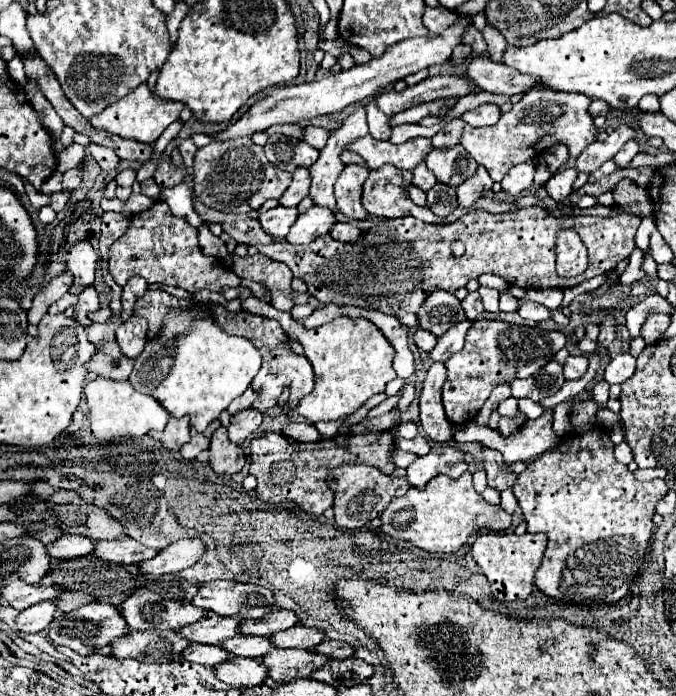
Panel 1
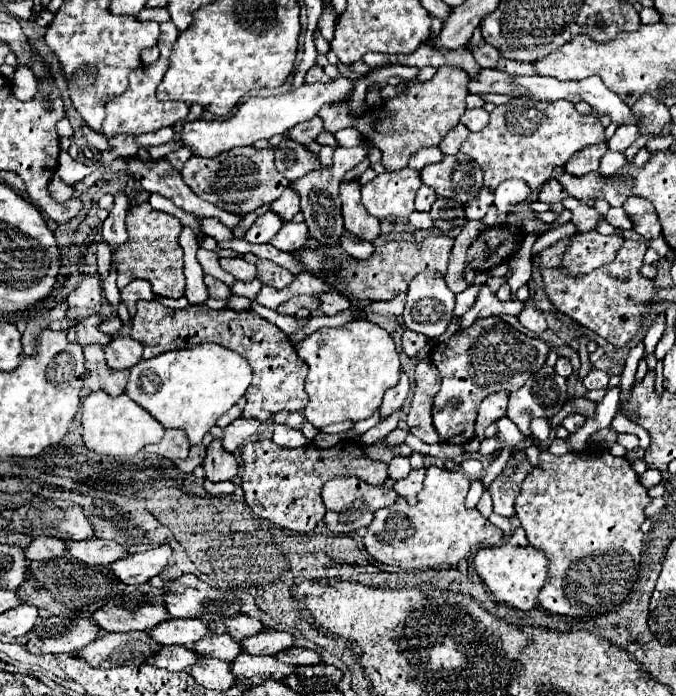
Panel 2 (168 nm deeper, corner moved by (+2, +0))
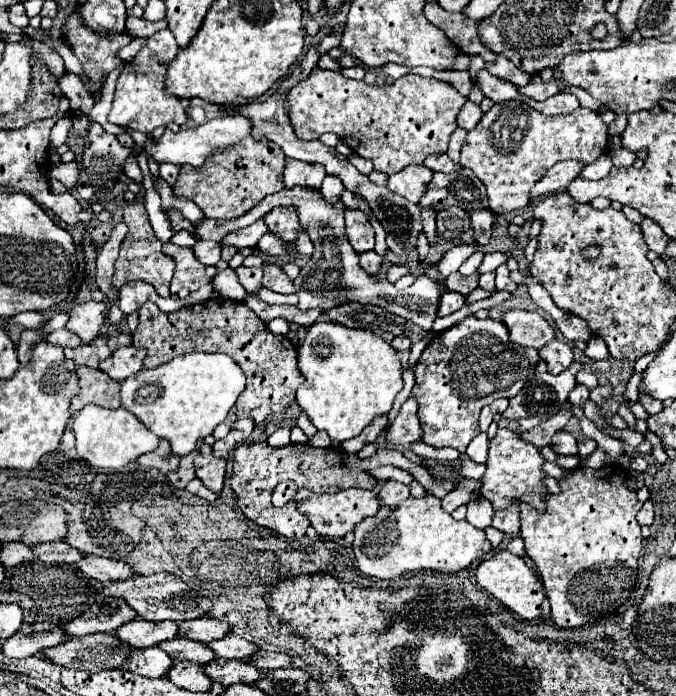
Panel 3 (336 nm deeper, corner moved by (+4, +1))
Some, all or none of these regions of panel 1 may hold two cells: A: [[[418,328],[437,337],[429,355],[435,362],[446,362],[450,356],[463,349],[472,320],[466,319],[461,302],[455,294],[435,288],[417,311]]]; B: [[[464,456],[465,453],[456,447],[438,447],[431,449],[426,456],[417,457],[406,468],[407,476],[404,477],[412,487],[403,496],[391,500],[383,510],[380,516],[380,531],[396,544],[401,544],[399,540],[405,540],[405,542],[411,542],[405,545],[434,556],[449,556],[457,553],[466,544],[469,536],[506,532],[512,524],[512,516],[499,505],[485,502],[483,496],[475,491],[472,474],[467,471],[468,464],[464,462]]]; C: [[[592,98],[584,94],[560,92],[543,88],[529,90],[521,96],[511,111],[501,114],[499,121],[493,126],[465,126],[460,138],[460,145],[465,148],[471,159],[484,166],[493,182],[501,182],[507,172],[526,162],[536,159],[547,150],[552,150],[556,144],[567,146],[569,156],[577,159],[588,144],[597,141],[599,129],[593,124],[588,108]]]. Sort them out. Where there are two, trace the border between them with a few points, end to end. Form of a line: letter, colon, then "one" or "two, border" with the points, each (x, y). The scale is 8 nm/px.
A: two, border (465, 319), (455, 323), (437, 337)
B: two, border (467, 471), (456, 479), (443, 474), (435, 475), (422, 489), (412, 487)
C: one

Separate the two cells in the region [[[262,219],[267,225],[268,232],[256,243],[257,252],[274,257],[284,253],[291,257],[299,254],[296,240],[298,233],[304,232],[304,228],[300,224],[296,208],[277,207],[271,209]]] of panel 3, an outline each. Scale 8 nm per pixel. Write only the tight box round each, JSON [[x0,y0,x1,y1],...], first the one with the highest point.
[[262,206,304,257],[256,233,286,257]]

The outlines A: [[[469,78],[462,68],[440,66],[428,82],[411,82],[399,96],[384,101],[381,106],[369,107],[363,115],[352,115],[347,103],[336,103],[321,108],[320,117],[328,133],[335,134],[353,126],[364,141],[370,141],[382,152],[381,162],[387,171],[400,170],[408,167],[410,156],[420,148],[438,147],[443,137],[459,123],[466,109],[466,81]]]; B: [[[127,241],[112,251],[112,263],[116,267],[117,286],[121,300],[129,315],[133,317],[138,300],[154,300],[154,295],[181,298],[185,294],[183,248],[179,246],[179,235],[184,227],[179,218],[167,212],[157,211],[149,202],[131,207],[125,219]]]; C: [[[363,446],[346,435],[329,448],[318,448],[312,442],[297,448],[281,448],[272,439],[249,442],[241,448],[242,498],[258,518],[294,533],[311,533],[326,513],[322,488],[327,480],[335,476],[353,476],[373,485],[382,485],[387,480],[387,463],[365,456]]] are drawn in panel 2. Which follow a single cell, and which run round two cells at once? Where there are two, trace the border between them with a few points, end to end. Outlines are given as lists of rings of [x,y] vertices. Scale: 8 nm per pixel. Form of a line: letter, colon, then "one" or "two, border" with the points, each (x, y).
A: one
B: two, border (122, 290), (133, 278), (141, 278), (149, 282), (154, 294)
C: one

